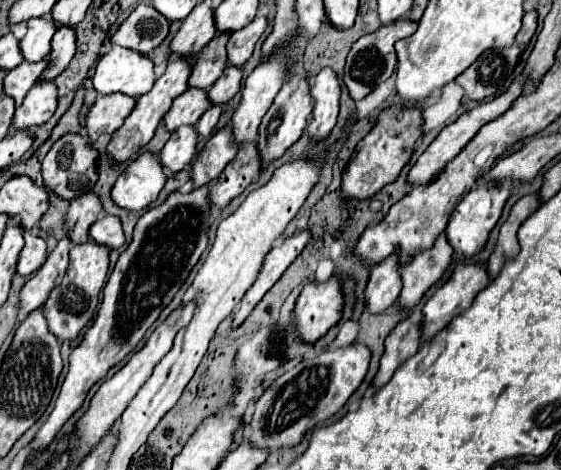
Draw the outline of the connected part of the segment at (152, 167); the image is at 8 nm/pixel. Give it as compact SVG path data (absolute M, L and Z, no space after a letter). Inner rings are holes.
M145 152L117 178L111 188L111 198L119 208L143 210L157 200L165 180L167 178L161 170L161 162L157 162L157 156Z

